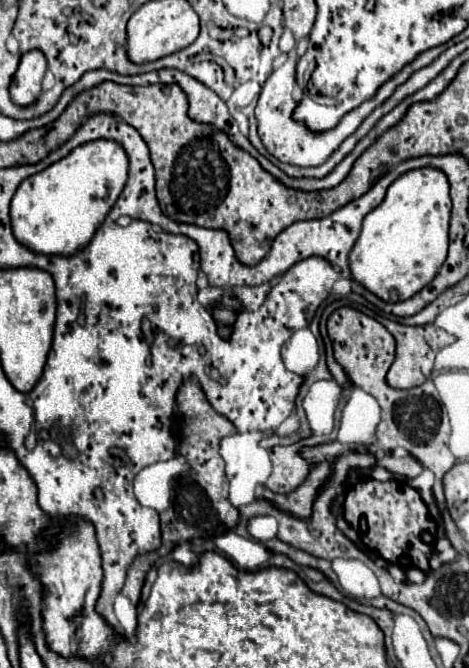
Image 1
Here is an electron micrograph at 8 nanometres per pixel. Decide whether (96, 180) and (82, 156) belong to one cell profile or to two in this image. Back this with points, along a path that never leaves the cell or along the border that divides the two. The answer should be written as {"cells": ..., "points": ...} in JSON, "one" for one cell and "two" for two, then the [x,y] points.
{"cells":"one","points":[[88,169]]}

